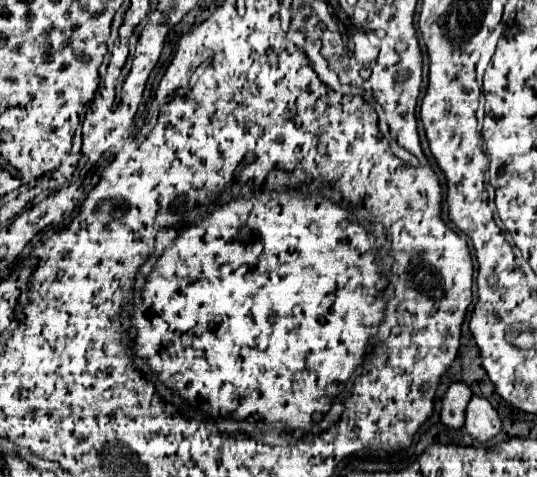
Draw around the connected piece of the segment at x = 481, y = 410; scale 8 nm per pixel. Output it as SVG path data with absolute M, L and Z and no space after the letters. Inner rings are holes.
M481 396L471 398L467 406L465 430L481 444L487 444L491 438L495 438L501 432L501 418L495 412L495 408L489 404L489 400Z

